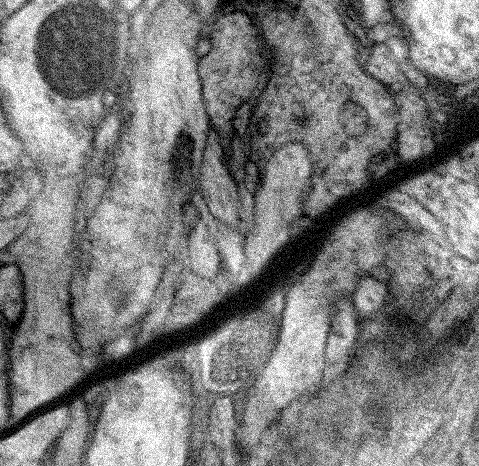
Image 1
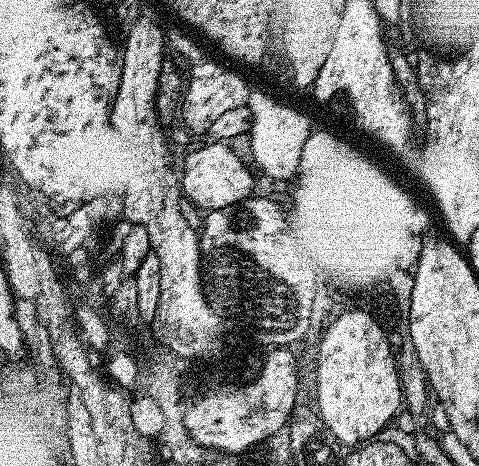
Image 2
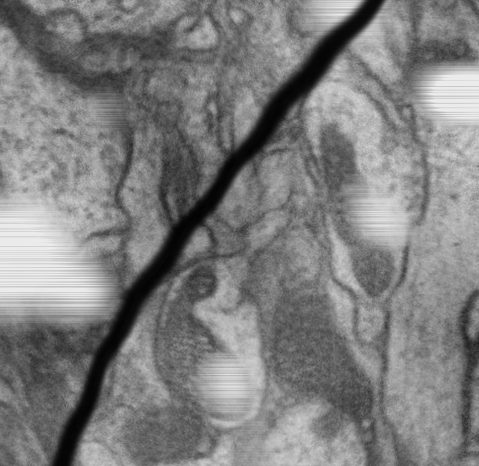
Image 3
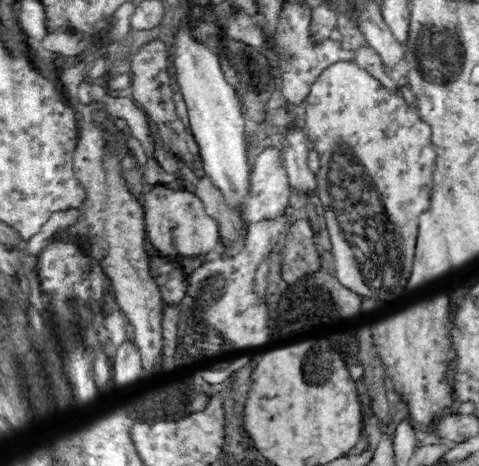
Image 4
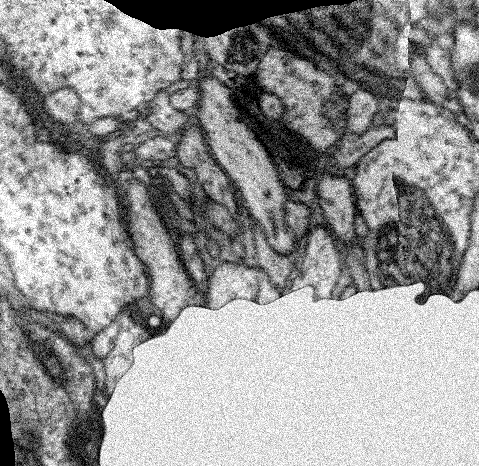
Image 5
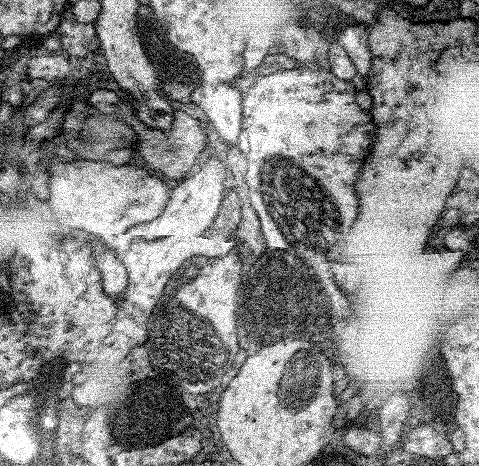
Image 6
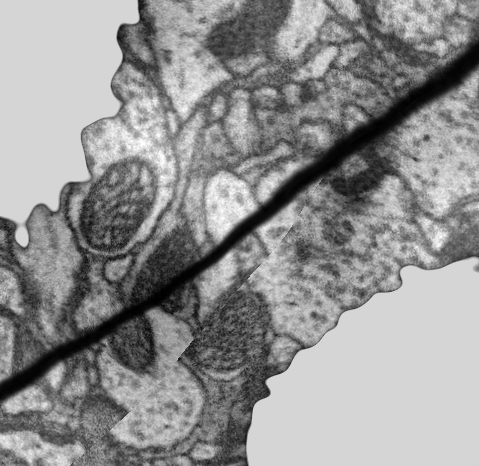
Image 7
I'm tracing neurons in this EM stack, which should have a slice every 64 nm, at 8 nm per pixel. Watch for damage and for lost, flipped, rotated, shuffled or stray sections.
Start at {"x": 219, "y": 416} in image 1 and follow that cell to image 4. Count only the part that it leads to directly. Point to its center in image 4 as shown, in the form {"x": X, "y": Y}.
{"x": 176, "y": 453}

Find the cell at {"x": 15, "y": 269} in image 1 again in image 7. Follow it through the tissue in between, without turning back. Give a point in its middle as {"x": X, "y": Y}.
{"x": 0, "y": 284}

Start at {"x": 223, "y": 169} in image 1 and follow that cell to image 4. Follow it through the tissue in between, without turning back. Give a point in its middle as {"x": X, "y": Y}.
{"x": 271, "y": 184}

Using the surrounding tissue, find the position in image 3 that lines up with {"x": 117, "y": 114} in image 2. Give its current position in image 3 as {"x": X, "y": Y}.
{"x": 126, "y": 191}

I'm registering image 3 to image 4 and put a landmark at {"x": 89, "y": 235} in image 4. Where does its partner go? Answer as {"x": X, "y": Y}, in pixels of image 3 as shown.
{"x": 124, "y": 264}

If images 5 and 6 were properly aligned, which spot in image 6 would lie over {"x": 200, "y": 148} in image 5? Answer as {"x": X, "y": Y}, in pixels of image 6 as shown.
{"x": 99, "y": 70}

